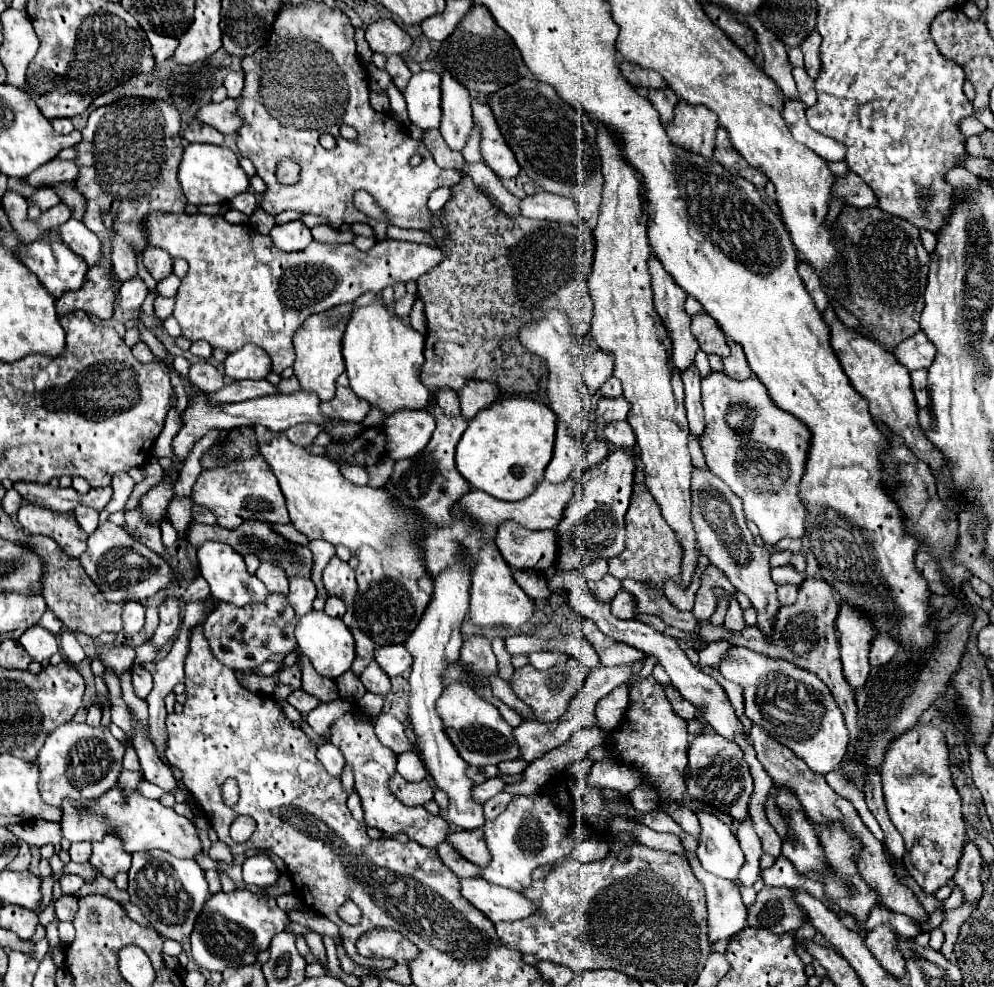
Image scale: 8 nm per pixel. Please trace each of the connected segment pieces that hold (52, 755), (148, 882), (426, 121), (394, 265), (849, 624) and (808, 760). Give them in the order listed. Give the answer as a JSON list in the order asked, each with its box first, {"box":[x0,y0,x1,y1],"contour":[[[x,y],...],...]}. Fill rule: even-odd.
[{"box":[39,722,123,806],"contour":[[[67,722],[45,740],[39,752],[39,792],[51,806],[59,806],[63,798],[99,798],[113,788],[123,770],[123,744],[113,738],[105,726],[89,726],[87,722]]]},{"box":[129,850,209,942],"contour":[[[163,850],[135,852],[133,866],[129,870],[129,888],[131,902],[141,908],[149,924],[163,936],[175,942],[185,942],[193,932],[193,926],[201,914],[201,906],[209,900],[209,888],[205,872],[195,860],[179,860]],[[131,878],[133,878],[133,896],[131,896]],[[175,902],[175,904],[171,904]]]},{"box":[403,72,441,130],"contour":[[[417,72],[411,76],[403,98],[407,102],[409,120],[421,130],[439,128],[441,120],[441,76],[437,72]]]},{"box":[145,212,445,374],"contour":[[[155,212],[145,218],[145,228],[151,246],[159,246],[173,258],[183,258],[189,264],[185,278],[181,278],[181,286],[175,296],[177,304],[173,310],[173,316],[181,326],[181,336],[187,340],[205,340],[213,348],[228,353],[246,344],[259,346],[269,354],[275,374],[281,374],[285,368],[293,366],[293,336],[311,314],[321,314],[333,306],[355,302],[365,292],[379,294],[383,288],[393,286],[395,282],[417,280],[445,258],[441,248],[405,240],[377,242],[367,252],[357,250],[355,244],[325,244],[313,240],[305,250],[281,252],[271,244],[269,236],[253,230],[253,226],[235,226],[225,222],[223,216],[205,214],[189,216]]]},{"box":[837,602,875,690],"contour":[[[843,602],[837,616],[837,630],[839,630],[845,682],[849,682],[853,690],[859,690],[865,684],[865,678],[869,674],[867,654],[875,630],[869,624],[869,620],[863,618],[863,614],[859,614],[859,610]]]},{"box":[719,646,847,774],"contour":[[[733,646],[733,650],[729,650],[719,664],[719,672],[723,678],[743,688],[745,716],[767,734],[773,734],[777,742],[789,746],[813,772],[827,774],[841,764],[847,752],[845,720],[829,688],[815,674],[743,646]]]}]

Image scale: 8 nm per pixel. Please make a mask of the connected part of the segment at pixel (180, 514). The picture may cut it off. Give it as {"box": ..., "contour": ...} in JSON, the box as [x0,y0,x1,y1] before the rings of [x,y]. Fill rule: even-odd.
{"box":[169,498,193,538],"contour":[[[181,498],[181,500],[175,500],[171,506],[169,506],[169,522],[175,526],[175,530],[179,532],[179,538],[185,538],[183,536],[183,530],[187,528],[185,522],[191,522],[191,506],[193,506],[193,500],[191,498]]]}

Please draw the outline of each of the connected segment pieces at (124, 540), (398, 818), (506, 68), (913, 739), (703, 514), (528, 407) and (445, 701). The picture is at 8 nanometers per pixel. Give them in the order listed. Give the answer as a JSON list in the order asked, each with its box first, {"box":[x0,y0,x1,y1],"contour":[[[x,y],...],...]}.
[{"box":[81,522,175,602],"contour":[[[103,522],[87,540],[87,550],[81,554],[81,566],[87,576],[99,586],[101,594],[109,602],[143,602],[159,590],[167,588],[175,580],[175,572],[165,560],[149,550],[147,546],[135,542],[121,526],[113,522]]]},{"box":[331,706,447,848],"contour":[[[353,706],[349,712],[345,712],[339,720],[335,720],[335,724],[331,726],[331,744],[337,746],[345,758],[345,764],[353,770],[355,774],[355,792],[361,798],[361,806],[365,812],[365,822],[371,828],[381,830],[383,834],[395,836],[395,834],[407,834],[411,840],[419,842],[425,848],[435,848],[437,844],[441,844],[445,840],[447,834],[447,822],[441,816],[433,816],[429,814],[423,806],[405,806],[401,804],[393,792],[389,790],[389,778],[395,774],[395,766],[397,766],[397,756],[391,748],[383,746],[375,732],[373,726],[363,720],[365,714]]]},{"box":[437,4,529,94],"contour":[[[477,4],[457,24],[455,32],[447,40],[443,40],[437,52],[437,60],[469,92],[493,94],[503,86],[521,80],[529,72],[509,34],[495,24],[493,16],[489,14],[489,10],[485,10],[485,6]]]},{"box":[881,724,967,894],"contour":[[[917,724],[893,740],[881,766],[881,782],[889,818],[905,840],[903,864],[927,894],[935,894],[953,880],[967,842],[961,796],[951,780],[949,754],[941,730]]]},{"box":[691,468,779,634],"contour":[[[695,468],[691,478],[691,518],[695,526],[695,538],[697,538],[697,550],[701,550],[701,556],[707,556],[713,566],[723,570],[731,584],[749,596],[753,608],[759,612],[757,626],[769,634],[773,630],[773,614],[779,608],[777,602],[777,586],[771,580],[771,568],[769,568],[769,550],[763,546],[757,546],[753,540],[753,534],[749,532],[745,524],[745,514],[741,500],[721,478],[715,474],[709,474],[707,468]]]},{"box":[457,398,555,502],"contour":[[[505,398],[477,414],[457,444],[457,470],[477,490],[497,500],[517,502],[533,494],[543,482],[545,466],[553,456],[555,414],[529,398]]]},{"box":[437,682,519,766],"contour":[[[463,682],[449,684],[441,698],[437,700],[437,712],[443,718],[445,732],[449,734],[451,742],[457,746],[461,758],[471,766],[497,766],[505,760],[519,758],[519,746],[513,736],[513,728],[501,718],[495,706],[489,706],[483,698],[479,698],[469,686]]]}]

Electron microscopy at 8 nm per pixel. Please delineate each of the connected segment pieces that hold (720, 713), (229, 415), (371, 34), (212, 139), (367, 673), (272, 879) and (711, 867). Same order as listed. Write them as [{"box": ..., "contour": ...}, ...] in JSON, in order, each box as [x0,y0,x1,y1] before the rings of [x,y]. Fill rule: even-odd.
[{"box":[549,570,749,742],"contour":[[[577,570],[571,572],[571,574],[565,572],[565,574],[553,574],[553,576],[549,576],[549,588],[555,590],[555,592],[565,590],[565,592],[569,594],[569,604],[571,604],[581,616],[591,618],[591,620],[601,628],[601,632],[607,634],[609,638],[613,638],[613,640],[617,640],[617,642],[625,642],[625,644],[629,644],[629,646],[633,646],[633,648],[637,648],[637,650],[641,650],[641,652],[645,652],[645,654],[653,654],[653,656],[659,660],[659,664],[665,668],[665,672],[669,674],[671,682],[677,686],[677,690],[681,692],[681,696],[683,696],[685,700],[689,700],[695,708],[701,710],[703,718],[709,722],[709,726],[711,726],[719,736],[723,736],[723,738],[729,740],[729,742],[733,742],[735,736],[741,736],[743,740],[749,738],[747,732],[745,732],[745,728],[743,728],[743,724],[741,724],[741,720],[737,718],[735,708],[733,708],[733,704],[729,702],[725,690],[717,684],[717,680],[713,680],[713,678],[707,676],[705,672],[693,668],[691,660],[689,660],[689,658],[685,656],[685,652],[679,648],[679,644],[675,642],[675,638],[665,636],[665,634],[653,630],[651,626],[647,626],[647,624],[643,624],[643,622],[637,622],[637,620],[617,620],[617,618],[609,612],[609,604],[603,604],[603,602],[599,602],[597,598],[593,598],[591,590],[587,588],[585,576],[583,576],[581,572],[577,572]]]},{"box":[173,390,327,460],"contour":[[[197,390],[197,396],[193,398],[193,402],[189,404],[189,408],[183,412],[181,420],[183,420],[183,428],[179,430],[179,434],[173,440],[173,450],[177,454],[179,460],[185,460],[185,456],[189,454],[191,446],[195,440],[199,440],[207,430],[211,428],[221,428],[221,430],[233,430],[233,428],[241,428],[241,426],[265,426],[273,432],[285,432],[295,424],[303,424],[303,422],[313,422],[313,424],[325,424],[327,416],[321,414],[319,407],[320,400],[316,394],[309,392],[293,392],[293,394],[275,394],[275,396],[265,396],[265,398],[253,398],[253,400],[245,400],[245,402],[237,402],[237,404],[221,404],[221,406],[207,406],[207,398],[205,392]]]},{"box":[365,18,413,56],"contour":[[[383,18],[383,20],[369,24],[365,28],[365,40],[369,42],[371,50],[381,52],[385,56],[405,54],[413,44],[411,36],[389,18]]]},{"box":[183,120,225,146],"contour":[[[193,120],[187,126],[187,130],[185,130],[183,136],[185,136],[187,142],[203,142],[203,144],[215,144],[215,146],[225,144],[221,132],[217,132],[215,128],[209,128],[209,126],[205,126],[205,124],[197,122],[197,120]]]},{"box":[359,658,391,694],"contour":[[[375,658],[373,662],[363,670],[363,674],[359,676],[359,680],[363,682],[363,686],[369,690],[369,692],[379,692],[379,694],[387,694],[391,684],[389,684],[389,676],[377,666]]]},{"box":[243,854,279,886],"contour":[[[257,854],[257,856],[249,856],[245,862],[243,862],[243,880],[247,884],[257,884],[257,886],[271,886],[275,884],[279,878],[279,870],[275,868],[275,864],[263,856],[263,854]]]},{"box":[697,812,745,882],"contour":[[[701,812],[697,814],[697,818],[701,822],[701,842],[697,848],[701,866],[715,876],[735,882],[741,866],[745,864],[737,838],[717,816]]]}]

